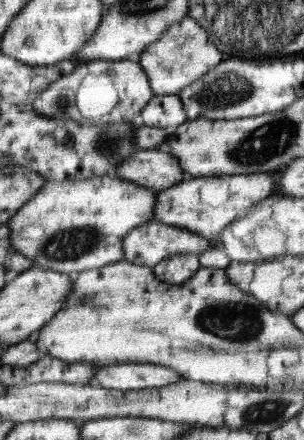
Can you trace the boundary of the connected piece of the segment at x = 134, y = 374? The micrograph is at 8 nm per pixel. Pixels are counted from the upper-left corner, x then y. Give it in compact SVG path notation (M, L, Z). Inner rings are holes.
M130 363L97 368L93 379L108 390L140 390L176 384L184 378L173 368Z

